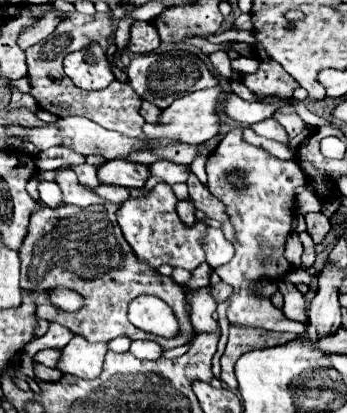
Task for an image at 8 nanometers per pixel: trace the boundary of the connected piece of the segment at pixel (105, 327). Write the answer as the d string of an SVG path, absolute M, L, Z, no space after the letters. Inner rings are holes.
M107 202L97 208L41 208L31 214L29 234L21 246L21 286L31 288L39 298L39 318L47 322L59 322L77 336L87 338L87 342L109 342L117 336L129 336L131 340L139 338L157 338L163 348L183 346L191 338L191 322L185 312L185 294L169 278L161 276L155 268L147 266L135 258L131 246L125 242L121 228L115 220L115 210L119 204ZM53 288L69 288L83 296L83 308L77 312L65 312L59 306L51 304L47 292ZM151 294L171 306L175 318L181 324L181 336L159 338L135 328L127 320L127 306L135 296Z

